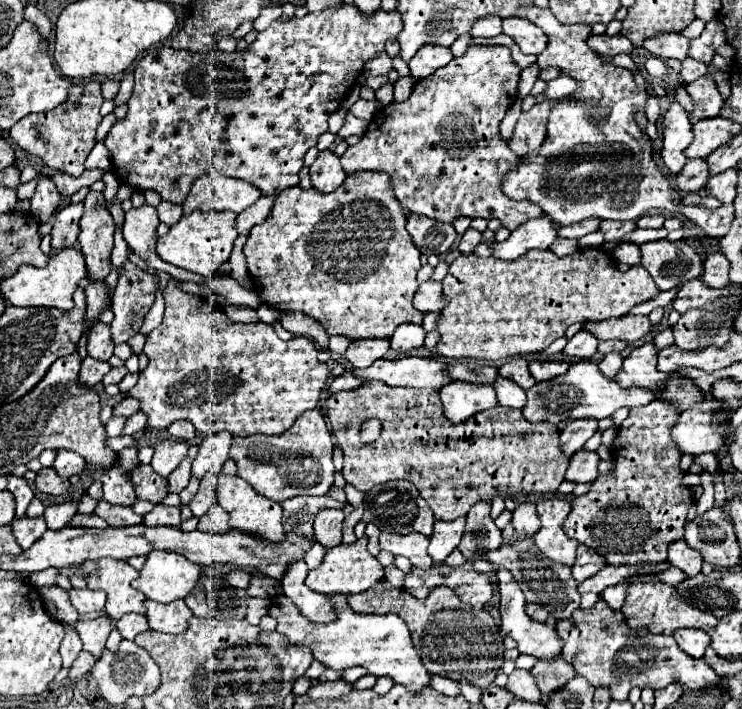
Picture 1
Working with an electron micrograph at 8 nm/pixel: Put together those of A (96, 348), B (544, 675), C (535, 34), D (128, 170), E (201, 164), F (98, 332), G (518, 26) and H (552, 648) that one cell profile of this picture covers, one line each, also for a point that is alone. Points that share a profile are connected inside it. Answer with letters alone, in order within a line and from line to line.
A F
B
C G
D E
H

